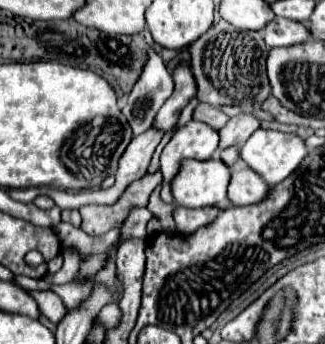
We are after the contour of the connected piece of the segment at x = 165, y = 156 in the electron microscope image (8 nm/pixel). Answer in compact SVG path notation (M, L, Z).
M193 119L187 125L179 127L161 153L163 181L169 183L173 179L181 159L187 159L187 157L209 159L215 153L217 143L219 143L219 135L207 123L199 123Z

